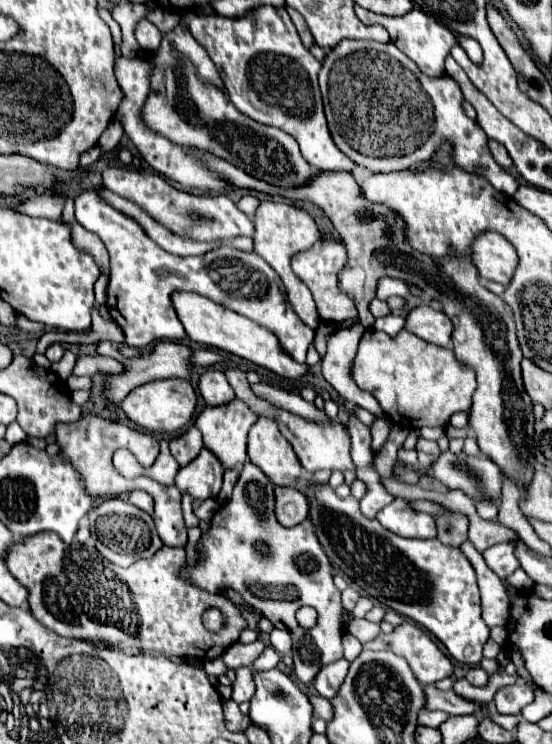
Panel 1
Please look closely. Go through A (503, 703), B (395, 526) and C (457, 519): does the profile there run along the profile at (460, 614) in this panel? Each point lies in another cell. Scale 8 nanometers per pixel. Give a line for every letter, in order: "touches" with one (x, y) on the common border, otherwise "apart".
A: apart
B: touches (401, 535)
C: touches (446, 544)

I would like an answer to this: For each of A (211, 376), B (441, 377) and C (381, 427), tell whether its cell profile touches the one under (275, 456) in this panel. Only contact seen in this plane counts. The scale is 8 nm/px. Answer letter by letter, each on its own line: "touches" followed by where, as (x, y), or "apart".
A: apart
B: apart
C: apart

